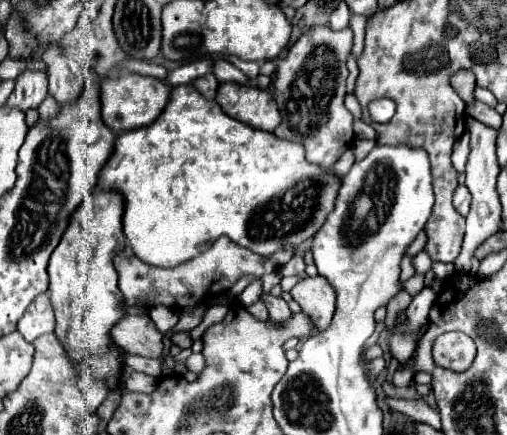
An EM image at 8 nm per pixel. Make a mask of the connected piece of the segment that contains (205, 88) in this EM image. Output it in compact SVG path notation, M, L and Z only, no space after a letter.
M206 73L204 77L198 77L198 79L194 81L194 87L196 87L206 99L214 99L216 89L218 89L218 81L216 81L216 77L214 77L212 73Z

